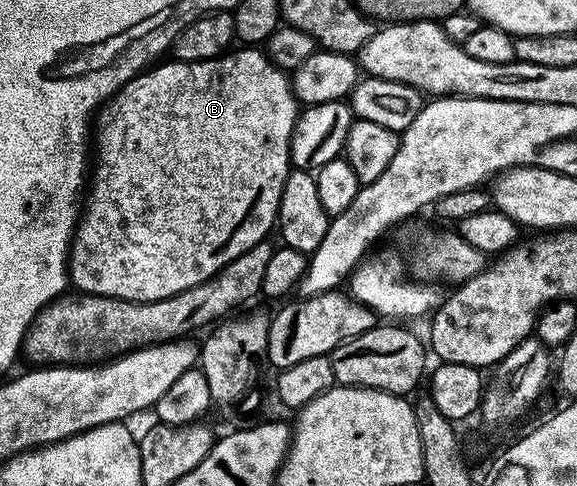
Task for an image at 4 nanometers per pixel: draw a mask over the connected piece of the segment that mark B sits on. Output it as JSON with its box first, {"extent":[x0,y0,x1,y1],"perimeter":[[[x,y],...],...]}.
{"extent":[69,48,297,302],"perimeter":[[[238,48],[232,49],[230,52],[209,60],[201,60],[200,62],[180,62],[178,60],[170,60],[164,66],[152,65],[150,68],[144,69],[142,72],[130,77],[123,83],[122,88],[117,91],[112,98],[107,99],[98,111],[99,119],[95,122],[95,171],[91,174],[91,191],[87,194],[87,203],[81,206],[81,213],[78,215],[77,221],[73,226],[73,233],[69,238],[69,282],[76,291],[84,294],[97,294],[101,298],[120,298],[126,302],[156,302],[157,300],[165,300],[169,296],[177,296],[177,292],[185,292],[189,288],[193,288],[197,284],[201,284],[205,280],[212,278],[214,274],[218,274],[221,268],[225,268],[225,264],[229,264],[233,260],[237,260],[237,256],[241,256],[245,252],[249,252],[249,248],[253,248],[258,242],[264,241],[268,237],[267,233],[272,233],[273,227],[276,225],[279,217],[279,205],[281,204],[281,192],[283,184],[288,174],[293,169],[291,160],[291,135],[295,132],[295,123],[297,115],[295,115],[295,106],[297,107],[297,99],[291,93],[290,83],[287,81],[284,71],[274,66],[266,53],[259,48]]]}

